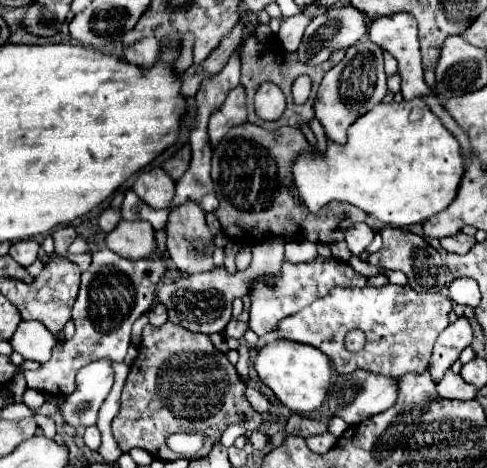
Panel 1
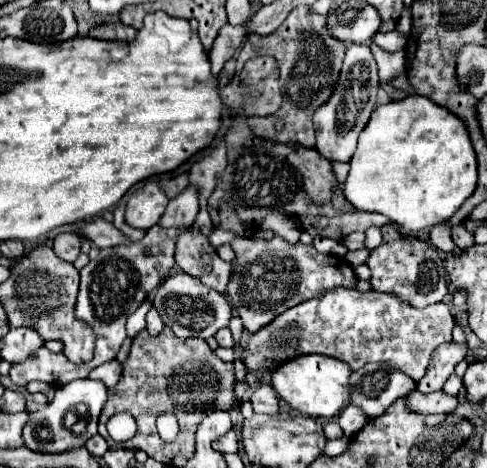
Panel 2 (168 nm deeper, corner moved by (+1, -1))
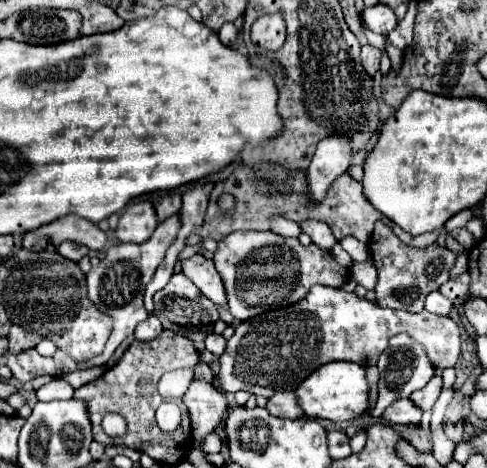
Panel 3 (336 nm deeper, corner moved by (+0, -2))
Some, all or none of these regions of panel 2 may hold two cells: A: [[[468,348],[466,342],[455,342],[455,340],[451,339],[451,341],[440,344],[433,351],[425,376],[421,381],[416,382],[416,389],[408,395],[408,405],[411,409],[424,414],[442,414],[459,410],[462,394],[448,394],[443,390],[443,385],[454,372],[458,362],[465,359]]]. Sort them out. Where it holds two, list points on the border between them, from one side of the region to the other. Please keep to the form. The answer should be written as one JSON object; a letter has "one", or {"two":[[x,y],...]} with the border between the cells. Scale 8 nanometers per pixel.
{"A":{"two":[[442,389],[428,392],[423,392],[419,389],[415,390]]}}

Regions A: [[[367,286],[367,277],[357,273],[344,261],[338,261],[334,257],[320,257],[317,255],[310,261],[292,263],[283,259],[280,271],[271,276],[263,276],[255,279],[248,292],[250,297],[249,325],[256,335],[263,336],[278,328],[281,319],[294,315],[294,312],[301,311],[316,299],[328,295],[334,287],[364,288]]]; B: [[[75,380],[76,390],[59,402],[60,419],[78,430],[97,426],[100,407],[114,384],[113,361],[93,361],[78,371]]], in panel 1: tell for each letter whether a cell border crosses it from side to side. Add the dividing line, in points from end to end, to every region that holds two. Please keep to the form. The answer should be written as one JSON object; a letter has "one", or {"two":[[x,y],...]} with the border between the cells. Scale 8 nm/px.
{"A":"one","B":"one"}

